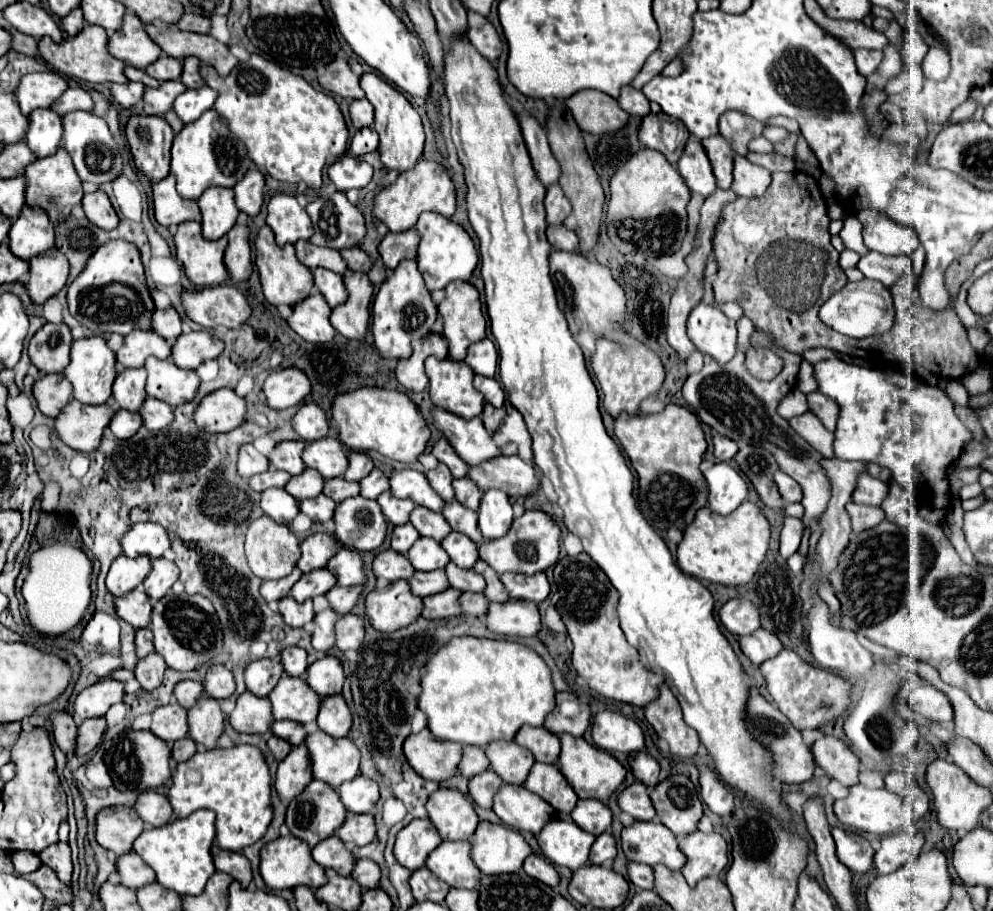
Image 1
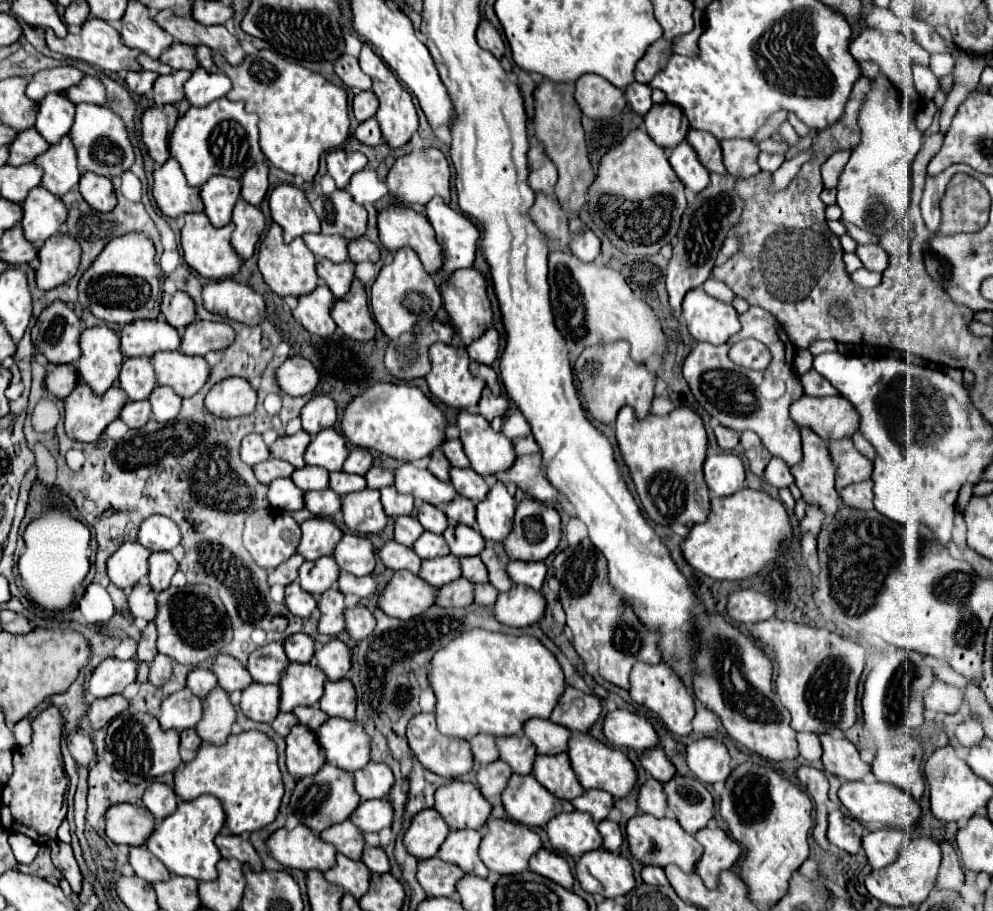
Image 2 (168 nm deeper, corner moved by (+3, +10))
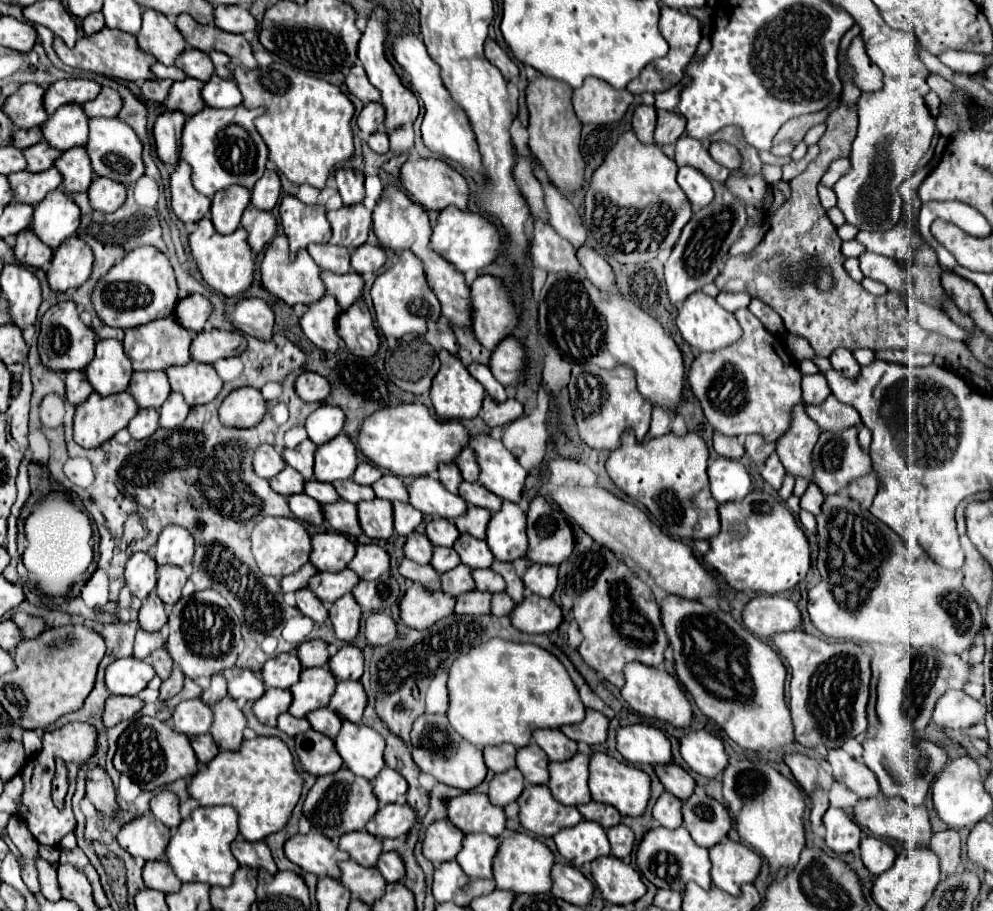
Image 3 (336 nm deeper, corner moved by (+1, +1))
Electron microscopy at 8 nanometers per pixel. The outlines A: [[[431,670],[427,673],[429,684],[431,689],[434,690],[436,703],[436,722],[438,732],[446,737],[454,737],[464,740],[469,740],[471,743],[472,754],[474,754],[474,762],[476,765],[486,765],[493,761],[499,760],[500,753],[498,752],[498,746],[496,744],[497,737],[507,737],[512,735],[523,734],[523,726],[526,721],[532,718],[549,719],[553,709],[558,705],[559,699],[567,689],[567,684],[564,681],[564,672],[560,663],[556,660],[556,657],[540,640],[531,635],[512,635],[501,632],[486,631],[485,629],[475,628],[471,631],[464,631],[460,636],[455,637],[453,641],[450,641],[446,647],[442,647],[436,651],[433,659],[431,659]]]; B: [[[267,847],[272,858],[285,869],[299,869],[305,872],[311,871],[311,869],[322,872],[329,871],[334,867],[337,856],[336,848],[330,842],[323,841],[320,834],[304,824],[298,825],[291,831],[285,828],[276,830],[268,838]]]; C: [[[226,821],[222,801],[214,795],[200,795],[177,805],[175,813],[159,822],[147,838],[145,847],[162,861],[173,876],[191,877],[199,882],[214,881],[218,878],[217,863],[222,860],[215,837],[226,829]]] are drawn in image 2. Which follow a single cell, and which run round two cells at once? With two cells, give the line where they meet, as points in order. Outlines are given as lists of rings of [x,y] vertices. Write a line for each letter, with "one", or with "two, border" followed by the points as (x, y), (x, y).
A: two, border (496, 737), (493, 734), (478, 733), (468, 739)
B: one
C: one

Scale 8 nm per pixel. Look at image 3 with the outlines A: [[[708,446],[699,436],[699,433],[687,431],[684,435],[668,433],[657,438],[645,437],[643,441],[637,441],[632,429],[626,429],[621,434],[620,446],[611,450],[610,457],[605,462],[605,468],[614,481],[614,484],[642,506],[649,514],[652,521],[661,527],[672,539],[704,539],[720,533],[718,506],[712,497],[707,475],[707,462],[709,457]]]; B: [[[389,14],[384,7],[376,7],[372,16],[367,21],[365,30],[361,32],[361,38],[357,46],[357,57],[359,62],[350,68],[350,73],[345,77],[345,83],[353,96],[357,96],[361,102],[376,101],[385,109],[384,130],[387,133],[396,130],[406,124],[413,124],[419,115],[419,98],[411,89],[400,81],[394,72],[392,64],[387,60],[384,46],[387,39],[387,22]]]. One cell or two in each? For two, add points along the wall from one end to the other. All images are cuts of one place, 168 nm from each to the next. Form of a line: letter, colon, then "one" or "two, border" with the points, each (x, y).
A: one
B: two, border (359, 61), (365, 76), (379, 92), (380, 102)

